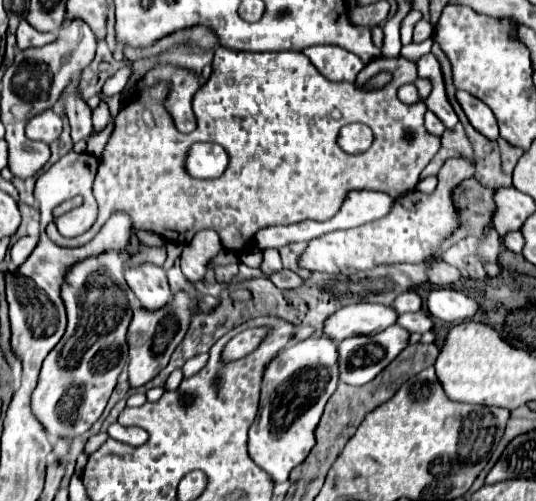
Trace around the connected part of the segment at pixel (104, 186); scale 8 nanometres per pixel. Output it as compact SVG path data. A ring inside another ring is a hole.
M218 47L218 49L216 49L216 55L214 55L214 61L212 61L212 75L210 75L210 79L196 91L196 95L194 95L194 99L192 99L192 107L194 107L194 113L196 113L196 117L198 117L198 127L194 129L194 133L188 133L188 135L180 133L180 131L176 129L174 121L172 121L172 115L164 109L164 101L166 101L166 97L168 97L168 93L170 93L170 83L160 81L160 83L156 83L156 85L152 85L152 87L148 87L148 89L138 89L138 91L134 93L134 103L132 103L132 101L124 101L120 113L118 113L116 119L114 119L114 131L110 133L110 139L108 139L106 147L104 147L104 151L102 151L102 155L100 155L100 167L98 167L96 179L94 179L94 197L96 197L98 207L100 207L96 223L94 223L84 235L78 235L78 237L72 237L72 239L62 237L62 235L58 233L56 225L50 223L50 225L46 227L46 235L48 235L56 245L62 245L62 247L78 247L78 245L88 243L88 241L102 229L102 225L110 219L112 213L122 211L122 213L126 213L126 215L132 219L134 231L154 231L154 233L160 233L160 235L164 235L166 231L176 231L176 233L178 233L178 239L176 239L176 241L182 243L182 245L186 245L186 243L194 237L194 233L198 233L198 231L202 231L202 229L214 229L214 231L220 235L220 241L222 241L222 247L224 247L224 249L230 249L230 251L234 251L234 253L240 253L240 251L244 251L244 245L250 245L250 243L252 243L254 233L256 233L258 229L264 229L264 227L270 227L270 225L292 225L292 223L300 223L300 221L306 221L306 219L312 219L312 221L326 221L326 219L334 217L334 215L338 213L338 209L342 207L342 201L344 201L344 197L346 197L346 191L352 191L352 189L372 189L372 191L384 191L384 193L388 193L388 195L392 195L392 197L396 199L396 197L400 197L400 195L404 195L404 193L408 193L408 191L412 191L412 189L416 187L422 169L428 165L428 161L430 161L430 159L438 153L438 149L440 149L440 137L434 137L434 135L426 133L426 127L424 127L426 105L424 105L422 101L416 103L416 105L406 105L406 103L402 103L402 101L398 99L398 95L396 95L396 91L398 91L400 85L412 83L412 81L416 81L416 79L418 79L418 75L416 75L416 61L410 61L410 59L406 59L406 57L400 57L400 55L398 55L398 57L378 57L378 59L374 59L374 61L370 61L370 63L358 73L358 79L356 79L358 85L354 85L354 83L346 83L346 81L344 81L344 83L332 83L332 81L328 81L326 77L322 77L322 75L318 73L318 69L314 69L314 65L310 65L310 59L308 59L306 55L302 55L302 53L294 53L294 51L280 51L280 53L244 53L244 51L234 51L234 49L228 49L228 47ZM380 71L390 71L390 73L394 75L394 81L392 81L390 85L386 85L384 89L370 91L370 93L364 93L364 91L358 89L358 85L362 85L364 81L368 81L372 75L376 75L376 73L380 73ZM348 123L366 123L368 127L374 129L374 143L372 143L370 151L366 151L366 153L362 153L362 155L348 155L346 151L340 149L340 145L336 143L336 137L338 137L340 127L344 127L344 125L348 125ZM406 127L410 127L410 129L414 131L414 139L412 139L412 141L406 141L406 139L404 139L404 129L406 129ZM196 141L218 143L218 145L222 145L222 147L228 151L228 155L230 155L230 165L228 165L228 169L224 171L224 175L220 175L218 179L192 179L192 177L186 173L186 169L184 169L186 151L188 151L190 145L194 145Z

